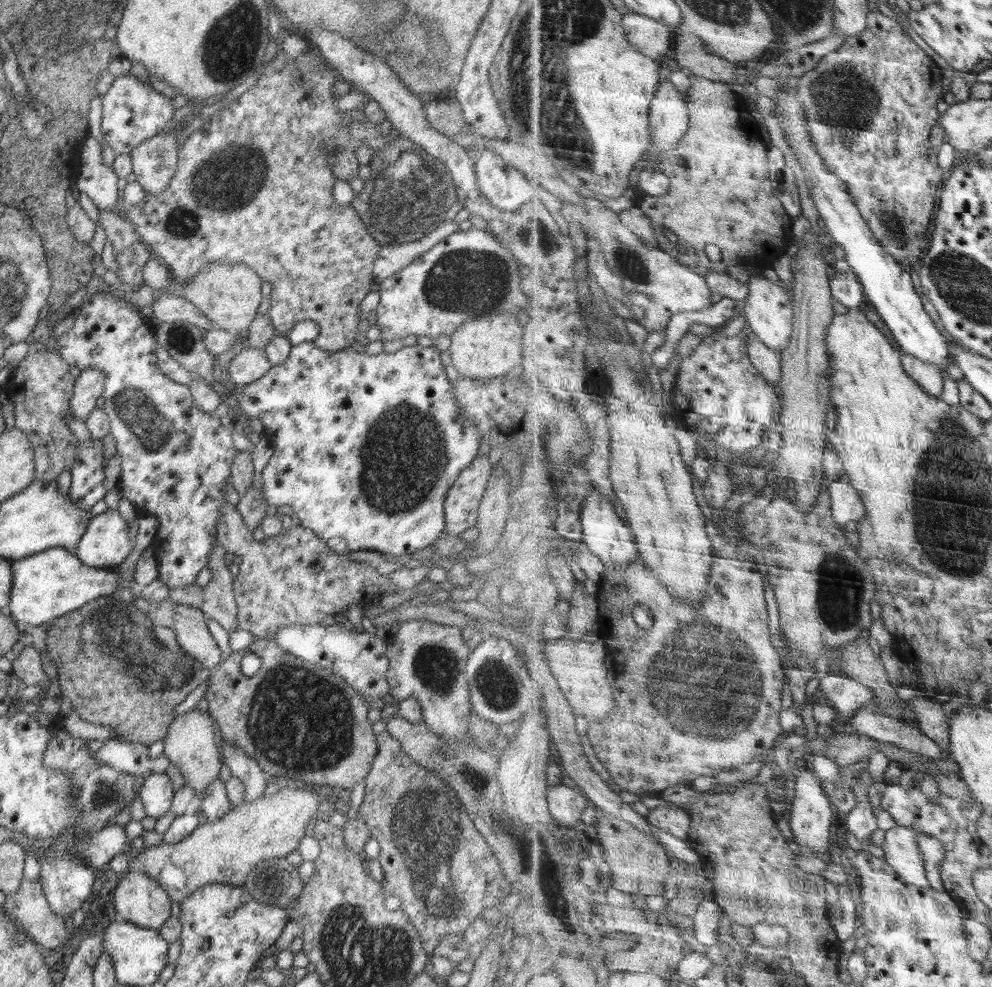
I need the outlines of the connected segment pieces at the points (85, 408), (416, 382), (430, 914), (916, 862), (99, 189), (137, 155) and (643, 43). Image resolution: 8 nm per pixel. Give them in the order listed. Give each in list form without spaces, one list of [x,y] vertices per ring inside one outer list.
[[[98,368],[81,371],[75,379],[73,395],[69,402],[74,418],[87,420],[88,415],[97,408],[96,400],[103,394],[104,381],[104,373]]]
[[[308,341],[291,346],[289,355],[285,362],[271,367],[262,378],[236,392],[240,412],[249,418],[259,418],[262,421],[263,436],[274,449],[274,454],[260,475],[260,491],[267,504],[275,507],[284,504],[291,506],[298,516],[299,525],[315,532],[334,552],[377,550],[396,558],[431,546],[446,528],[444,503],[448,489],[455,483],[460,472],[478,456],[481,441],[476,427],[463,417],[457,405],[453,383],[446,376],[440,351],[434,346],[424,347],[417,343],[414,346],[404,346],[394,353],[386,353],[383,350],[380,354],[369,355],[355,351],[351,346],[338,351],[324,350],[318,348],[313,341]]]
[[[388,731],[376,735],[375,739],[377,751],[365,778],[365,795],[359,816],[365,820],[371,837],[380,845],[377,859],[384,873],[384,879],[380,882],[384,896],[400,898],[400,908],[416,927],[424,950],[430,954],[441,937],[464,932],[486,908],[497,909],[503,901],[508,901],[513,888],[504,876],[491,846],[476,830],[457,792],[431,770],[414,762]]]
[[[902,825],[888,829],[883,848],[886,860],[908,882],[917,884],[922,889],[931,887],[916,829]]]
[[[90,135],[84,140],[76,184],[80,191],[88,194],[99,210],[112,212],[121,202],[116,186],[119,178],[112,166],[104,165],[101,147],[101,142]]]
[[[167,131],[144,140],[129,155],[136,182],[146,193],[158,194],[170,184],[177,172],[177,132]]]
[[[630,12],[624,17],[628,40],[646,56],[660,60],[672,46],[672,30],[664,21]]]

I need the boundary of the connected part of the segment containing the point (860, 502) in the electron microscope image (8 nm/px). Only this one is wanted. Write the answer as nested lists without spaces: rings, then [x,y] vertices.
[[[845,472],[840,480],[830,483],[833,515],[842,528],[852,520],[861,521],[867,515],[867,504],[852,482],[851,476]]]

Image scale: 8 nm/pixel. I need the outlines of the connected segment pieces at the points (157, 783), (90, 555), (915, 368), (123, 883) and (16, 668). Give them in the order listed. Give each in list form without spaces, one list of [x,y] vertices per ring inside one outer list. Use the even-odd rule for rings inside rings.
[[[165,772],[152,773],[145,777],[139,797],[146,814],[157,819],[169,812],[174,793],[175,790]]]
[[[108,508],[92,516],[76,547],[78,560],[90,568],[117,568],[133,549],[128,530],[118,510]]]
[[[906,352],[903,356],[904,368],[907,369],[908,374],[913,376],[913,379],[916,379],[916,382],[920,386],[924,387],[925,391],[937,397],[942,396],[944,382],[946,382],[946,376],[943,370],[920,359],[920,357]]]
[[[136,866],[119,878],[113,900],[119,919],[142,928],[159,929],[171,916],[168,893]]]
[[[26,646],[14,659],[11,658],[11,673],[24,685],[41,686],[43,692],[48,690],[49,683],[46,682],[46,673],[42,668],[42,658],[38,649]]]

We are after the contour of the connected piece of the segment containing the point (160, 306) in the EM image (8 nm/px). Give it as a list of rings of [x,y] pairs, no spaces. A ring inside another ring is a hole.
[[[166,289],[155,290],[157,296],[153,302],[153,313],[158,322],[189,322],[201,330],[209,331],[213,328],[211,320],[202,314],[189,300],[178,295],[166,294]]]

